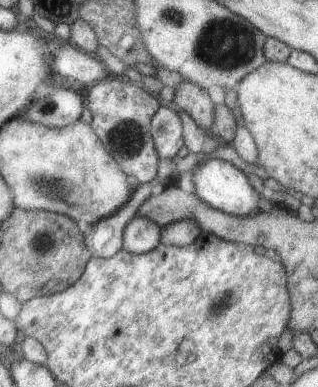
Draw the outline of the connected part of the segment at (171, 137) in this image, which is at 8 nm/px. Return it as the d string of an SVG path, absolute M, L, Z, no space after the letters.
M158 106L152 115L149 125L149 132L158 154L158 157L176 160L176 152L183 144L182 122L173 107Z

